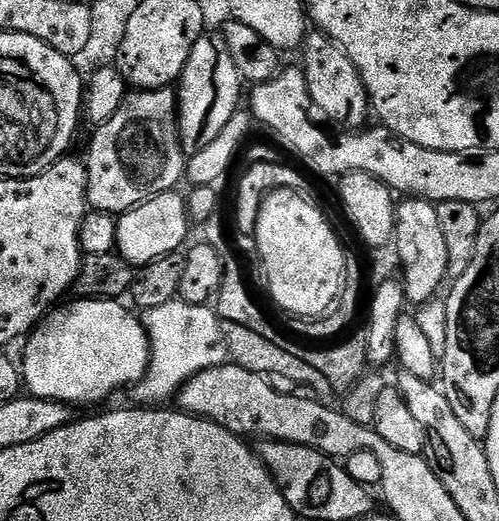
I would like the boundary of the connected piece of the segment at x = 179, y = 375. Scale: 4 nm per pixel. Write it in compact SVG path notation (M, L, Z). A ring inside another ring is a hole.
M182 300L161 304L161 308L142 311L141 321L151 345L147 374L133 387L136 403L159 408L176 397L179 389L193 376L228 361L223 322L210 305L198 306Z

